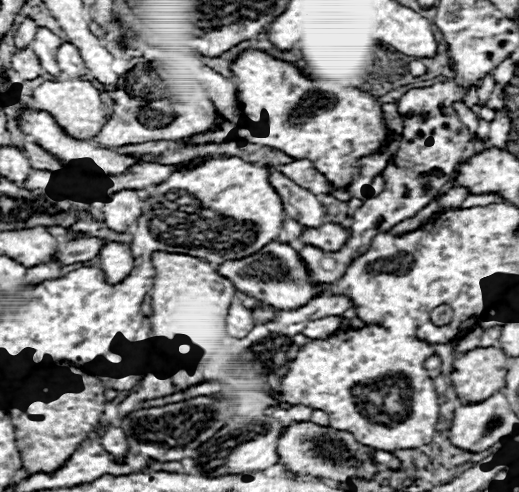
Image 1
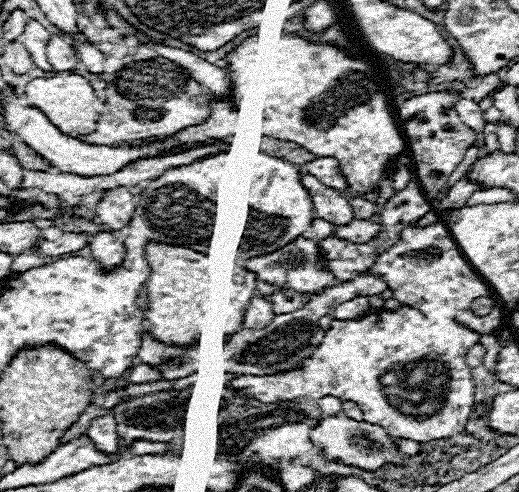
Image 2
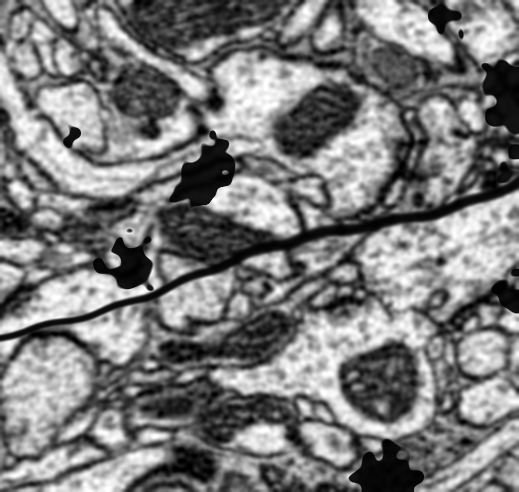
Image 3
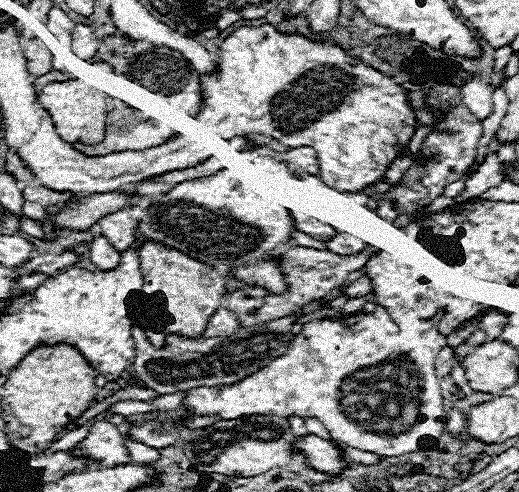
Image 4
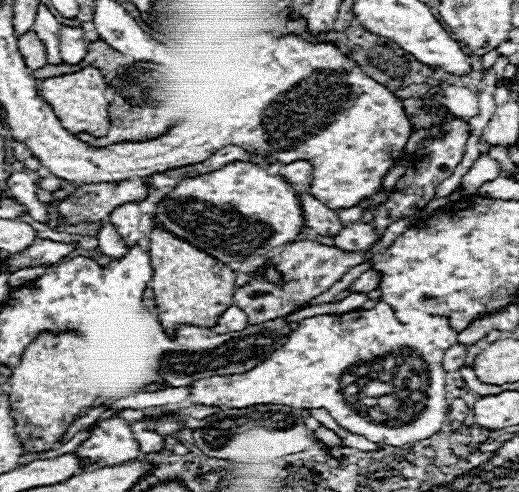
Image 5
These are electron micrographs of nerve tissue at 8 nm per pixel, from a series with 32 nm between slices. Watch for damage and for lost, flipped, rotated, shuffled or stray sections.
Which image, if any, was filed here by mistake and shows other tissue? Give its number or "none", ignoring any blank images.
none

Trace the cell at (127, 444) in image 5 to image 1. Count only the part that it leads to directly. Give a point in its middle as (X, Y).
(115, 440)

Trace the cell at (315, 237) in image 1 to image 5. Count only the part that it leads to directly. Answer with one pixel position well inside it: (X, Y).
(359, 237)

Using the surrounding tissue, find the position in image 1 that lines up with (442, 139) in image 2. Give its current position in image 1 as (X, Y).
(440, 137)

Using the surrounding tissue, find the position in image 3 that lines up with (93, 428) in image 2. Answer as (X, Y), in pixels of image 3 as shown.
(96, 422)

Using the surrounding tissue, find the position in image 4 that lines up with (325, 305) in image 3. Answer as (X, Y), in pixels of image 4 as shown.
(334, 320)

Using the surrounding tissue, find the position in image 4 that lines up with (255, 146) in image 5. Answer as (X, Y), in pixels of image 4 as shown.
(261, 134)

